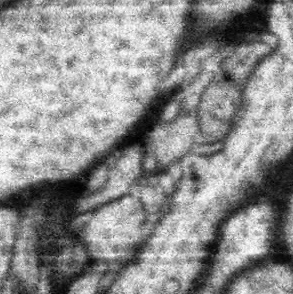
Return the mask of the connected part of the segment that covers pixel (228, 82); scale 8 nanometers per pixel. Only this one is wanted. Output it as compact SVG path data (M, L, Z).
M264 41L240 45L232 58L226 61L221 69L214 73L212 83L205 88L204 93L201 95L201 101L198 104L200 110L202 110L202 125L200 125L202 126L202 143L225 141L230 131L236 129L238 113L246 105L246 87L250 83L250 77L256 71L256 67L262 63L262 59L270 57L276 50L272 45L268 45Z

